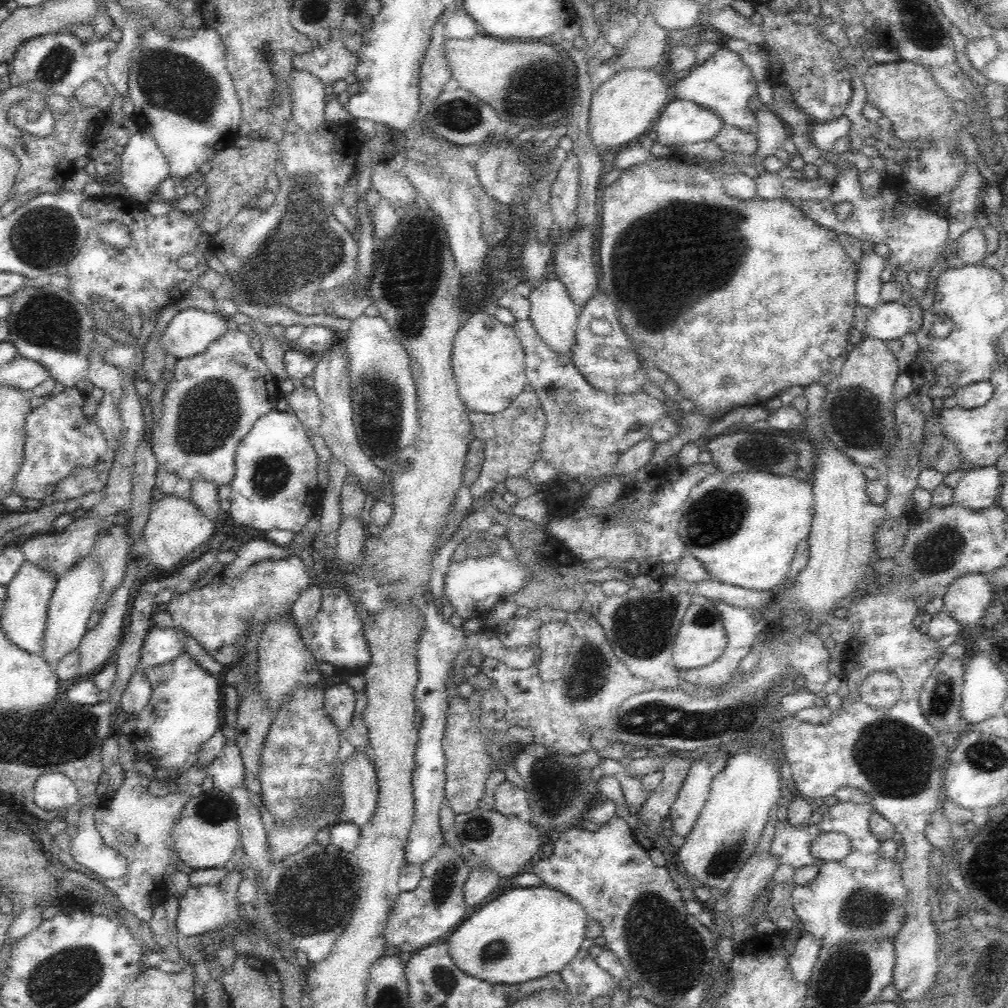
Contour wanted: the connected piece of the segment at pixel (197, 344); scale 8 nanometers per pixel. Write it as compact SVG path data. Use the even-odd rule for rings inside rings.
M194 307L179 311L161 332L164 351L177 360L201 354L228 330L227 321L226 316L216 311L208 313Z

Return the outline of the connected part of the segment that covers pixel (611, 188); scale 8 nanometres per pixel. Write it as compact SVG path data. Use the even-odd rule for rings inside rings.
M697 149L672 150L658 157L653 156L644 164L624 169L616 181L603 186L600 195L602 282L598 286L600 292L597 292L610 296L610 300L616 304L616 316L638 357L664 371L676 383L682 401L691 402L695 412L714 422L740 406L765 406L769 399L778 396L786 388L805 387L818 382L828 372L828 366L845 352L857 305L857 266L840 244L838 233L807 218L798 206L786 198L766 200L754 197L740 200L728 196L722 173L713 174L710 170L716 164L700 157Z

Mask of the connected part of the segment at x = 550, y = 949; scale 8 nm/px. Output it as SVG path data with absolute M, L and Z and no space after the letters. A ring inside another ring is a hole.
M544 884L512 888L462 921L446 942L448 956L474 978L516 985L559 973L580 950L586 927L586 911L563 892Z

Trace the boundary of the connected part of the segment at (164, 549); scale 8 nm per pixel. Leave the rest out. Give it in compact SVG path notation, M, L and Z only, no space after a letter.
M166 494L161 499L152 500L150 516L142 534L144 559L154 568L163 571L177 570L181 560L210 540L214 534L214 521L196 508L189 498Z

